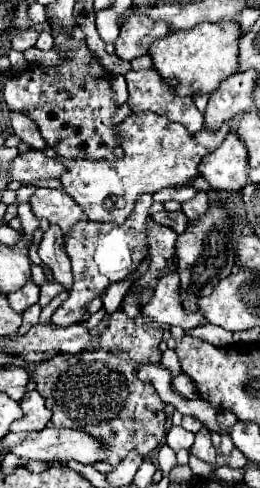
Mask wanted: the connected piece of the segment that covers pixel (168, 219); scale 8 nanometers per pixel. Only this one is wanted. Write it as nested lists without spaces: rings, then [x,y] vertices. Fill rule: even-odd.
[[[162,210],[162,212],[152,214],[152,218],[154,218],[154,222],[172,228],[176,234],[182,234],[182,230],[188,226],[188,218],[184,218],[182,212],[166,212],[166,210]]]

